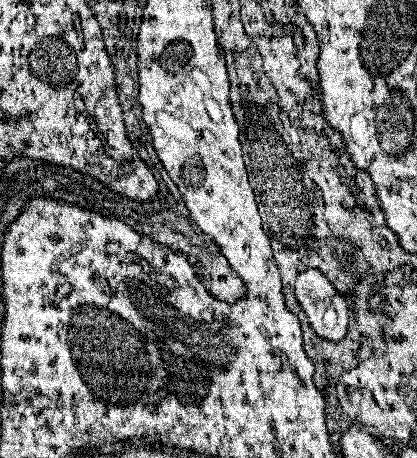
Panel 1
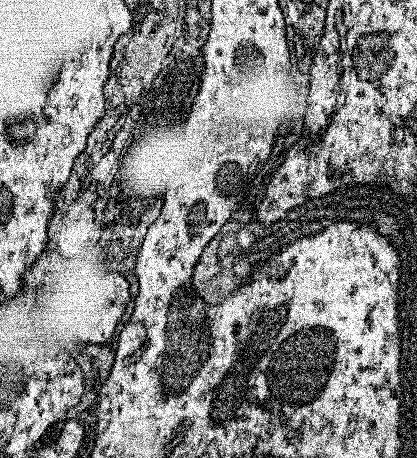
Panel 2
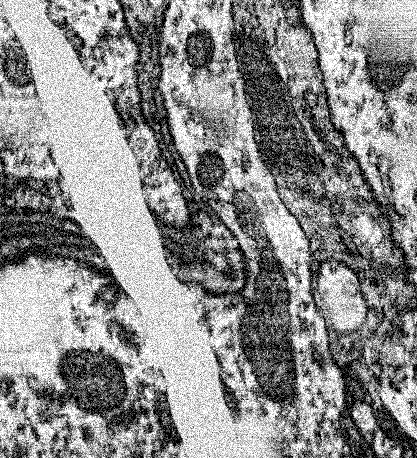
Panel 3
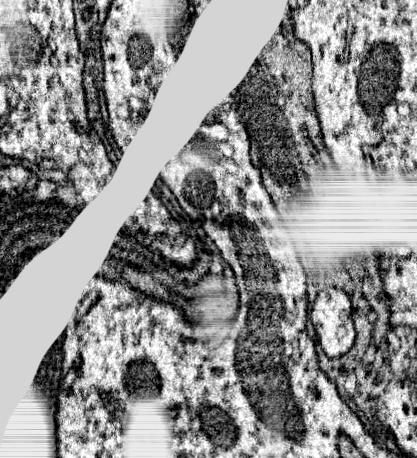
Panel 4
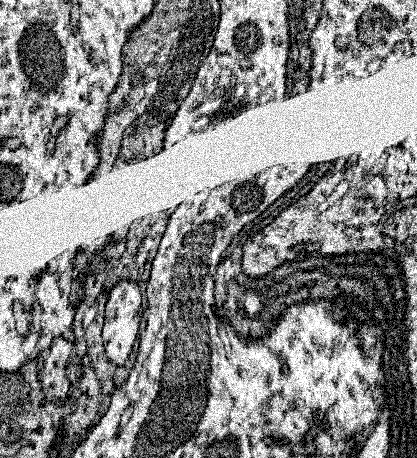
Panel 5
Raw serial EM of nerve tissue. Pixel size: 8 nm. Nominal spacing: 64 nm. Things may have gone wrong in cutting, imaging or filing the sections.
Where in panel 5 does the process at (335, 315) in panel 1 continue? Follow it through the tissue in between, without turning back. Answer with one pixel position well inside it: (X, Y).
(122, 319)

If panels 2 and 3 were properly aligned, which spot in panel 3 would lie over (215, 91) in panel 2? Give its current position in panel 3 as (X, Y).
(230, 80)

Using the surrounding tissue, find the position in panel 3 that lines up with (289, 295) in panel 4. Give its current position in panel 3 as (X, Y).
(290, 263)

